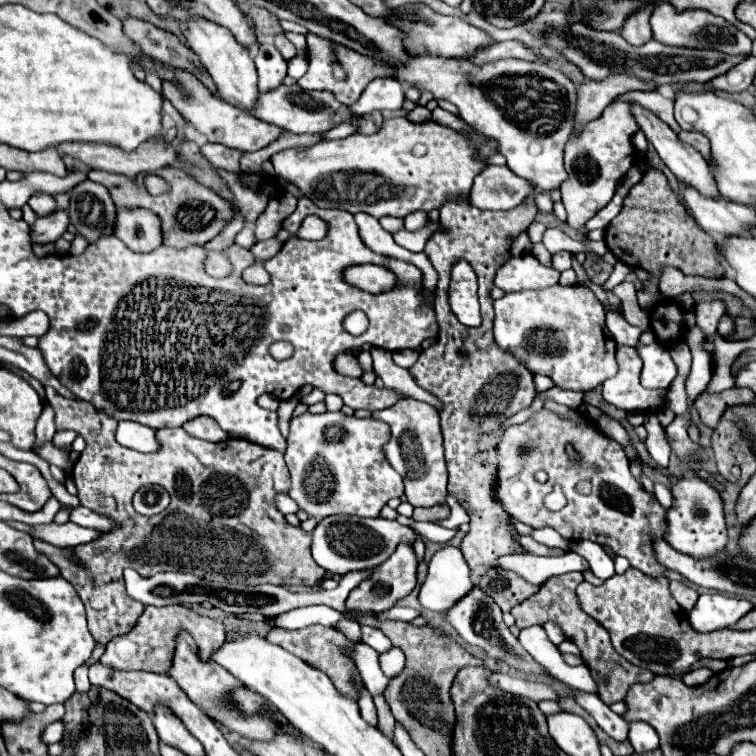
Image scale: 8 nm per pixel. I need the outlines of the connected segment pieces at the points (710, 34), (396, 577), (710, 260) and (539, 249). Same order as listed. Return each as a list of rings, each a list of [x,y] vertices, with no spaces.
[[[660,3],[650,15],[650,27],[656,41],[672,47],[692,47],[692,49],[716,49],[726,55],[752,55],[752,41],[734,29],[728,21],[700,9],[676,11],[670,3]]]
[[[400,543],[396,551],[390,555],[388,561],[384,561],[380,567],[374,569],[374,575],[366,581],[362,581],[346,599],[346,611],[372,611],[380,613],[384,609],[390,609],[398,599],[406,597],[416,587],[416,567],[418,557],[414,553],[414,547],[410,543]]]
[[[652,167],[630,189],[624,199],[622,211],[606,227],[604,239],[618,261],[650,273],[650,277],[642,281],[642,289],[638,291],[638,303],[642,309],[648,309],[658,301],[658,281],[664,267],[676,267],[684,275],[704,275],[716,279],[724,277],[724,267],[718,259],[718,243],[698,227],[692,215],[688,215],[684,203],[672,191],[666,175]]]
[[[536,243],[536,247],[532,247],[532,253],[534,253],[534,257],[536,257],[542,265],[552,267],[552,255],[546,251],[546,247],[544,247],[542,243]]]

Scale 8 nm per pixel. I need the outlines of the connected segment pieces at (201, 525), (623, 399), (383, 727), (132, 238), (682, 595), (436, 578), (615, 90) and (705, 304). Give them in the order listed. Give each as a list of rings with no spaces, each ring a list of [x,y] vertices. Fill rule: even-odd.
[[[50,386],[45,387],[45,398],[56,413],[56,431],[72,429],[86,441],[86,449],[80,453],[78,461],[72,467],[72,477],[78,489],[80,505],[100,515],[108,515],[110,519],[116,519],[116,527],[112,531],[100,533],[98,539],[76,547],[58,549],[46,541],[34,539],[36,551],[46,555],[60,569],[60,575],[76,587],[82,603],[86,605],[88,629],[96,641],[108,643],[112,637],[128,633],[134,627],[138,615],[144,611],[140,603],[136,603],[126,595],[124,577],[122,577],[122,571],[126,567],[132,567],[142,575],[154,575],[160,571],[184,571],[196,577],[222,575],[230,583],[244,583],[244,585],[270,583],[280,587],[292,587],[292,585],[314,587],[328,577],[328,571],[316,565],[316,561],[310,555],[312,533],[304,531],[302,527],[292,527],[276,507],[276,495],[288,493],[290,487],[288,467],[280,451],[270,447],[260,447],[258,443],[246,439],[226,439],[218,443],[200,441],[190,437],[182,427],[178,427],[178,429],[156,431],[156,439],[160,439],[160,451],[140,453],[116,443],[114,437],[118,425],[116,419],[102,415],[90,403],[78,399],[66,399]],[[148,483],[162,485],[172,497],[168,511],[156,517],[144,517],[136,513],[132,507],[134,493]]]
[[[616,347],[618,375],[604,381],[604,399],[624,411],[658,411],[664,407],[666,389],[644,389],[640,385],[642,359],[634,347]]]
[[[378,695],[378,697],[374,699],[374,703],[376,703],[376,709],[378,709],[378,729],[380,729],[386,737],[390,737],[390,739],[394,741],[394,717],[392,717],[392,713],[390,713],[384,697]]]
[[[118,209],[114,235],[136,253],[150,253],[162,245],[160,219],[148,209]]]
[[[670,581],[670,593],[672,593],[672,597],[674,597],[686,611],[692,609],[699,597],[696,590],[688,587],[688,585],[684,585],[684,583],[680,583],[680,581]]]
[[[444,545],[430,559],[428,577],[420,589],[418,601],[424,609],[446,611],[472,587],[474,581],[462,551],[458,547]]]
[[[610,75],[604,81],[584,81],[578,87],[578,109],[574,115],[574,129],[584,127],[584,123],[600,117],[600,111],[614,101],[616,95],[626,91],[654,91],[654,83],[640,81],[632,75]]]
[[[720,299],[700,301],[696,305],[696,323],[702,327],[706,335],[712,335],[718,327],[718,321],[726,315],[726,305]]]

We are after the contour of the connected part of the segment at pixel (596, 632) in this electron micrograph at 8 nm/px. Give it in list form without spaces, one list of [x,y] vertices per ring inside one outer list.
[[[564,573],[564,575],[556,575],[556,577],[550,577],[548,581],[544,581],[540,585],[540,591],[534,593],[530,599],[522,601],[520,605],[516,605],[512,609],[512,615],[516,619],[516,627],[518,629],[524,629],[524,627],[530,627],[534,623],[542,625],[546,621],[554,621],[558,623],[558,627],[564,631],[566,639],[576,643],[576,647],[580,649],[580,655],[582,659],[588,663],[590,667],[590,673],[594,675],[596,679],[596,685],[598,685],[598,697],[606,703],[606,705],[612,705],[612,703],[618,703],[618,701],[624,701],[628,689],[634,685],[634,683],[650,683],[654,679],[654,673],[652,671],[646,671],[646,669],[640,669],[632,663],[628,663],[624,657],[620,657],[612,643],[610,643],[610,635],[604,627],[600,627],[600,623],[596,623],[596,619],[592,619],[578,603],[576,599],[576,587],[578,583],[582,583],[582,573]]]

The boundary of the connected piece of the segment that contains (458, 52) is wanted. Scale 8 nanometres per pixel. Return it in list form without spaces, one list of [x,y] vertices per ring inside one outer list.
[[[420,3],[420,15],[424,15],[424,19],[420,19],[420,23],[404,23],[404,19],[388,19],[388,23],[396,25],[396,27],[400,27],[400,31],[404,31],[404,49],[408,51],[408,55],[470,57],[476,53],[478,47],[486,47],[486,45],[494,43],[494,39],[488,37],[488,33],[484,33],[482,29],[476,29],[454,15],[440,15],[424,3]]]

